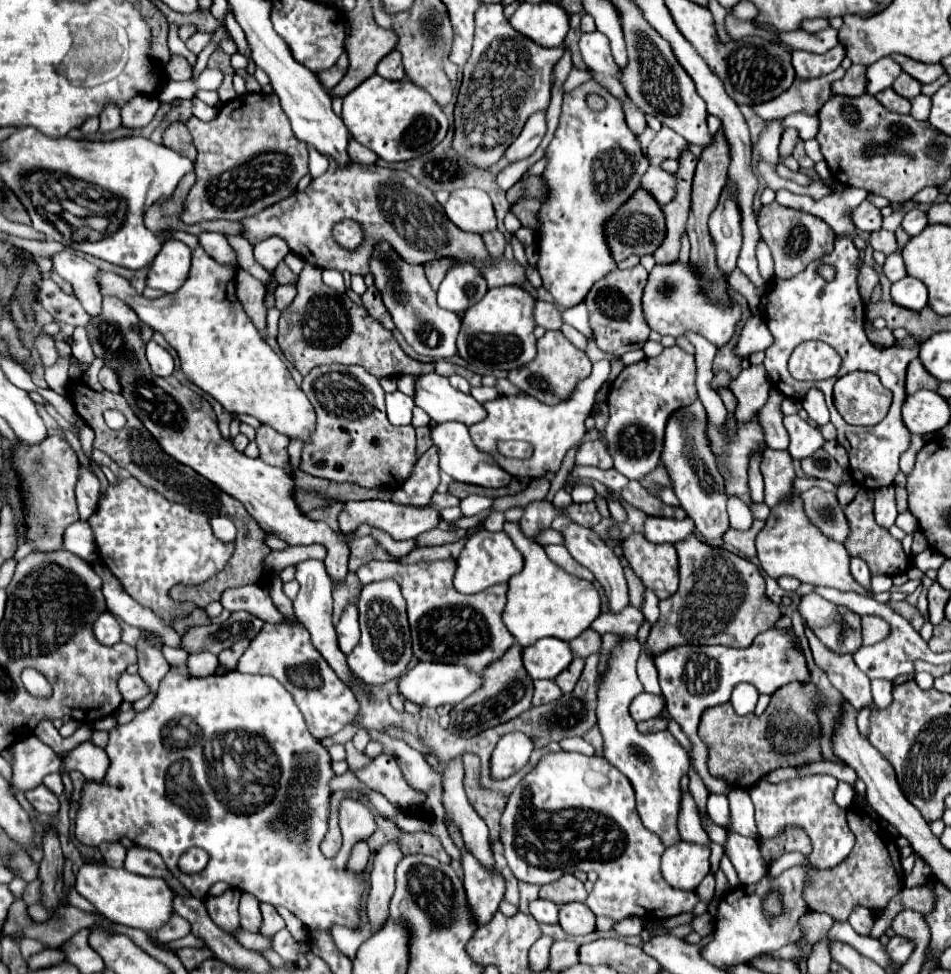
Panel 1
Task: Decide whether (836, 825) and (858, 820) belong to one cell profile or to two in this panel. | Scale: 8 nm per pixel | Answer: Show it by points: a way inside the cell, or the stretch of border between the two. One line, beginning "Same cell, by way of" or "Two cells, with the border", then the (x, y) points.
Two cells, with the border (808, 865), (817, 869), (833, 868), (841, 863), (853, 850), (856, 838), (854, 838), (854, 833), (850, 830), (849, 822), (847, 821), (848, 810)

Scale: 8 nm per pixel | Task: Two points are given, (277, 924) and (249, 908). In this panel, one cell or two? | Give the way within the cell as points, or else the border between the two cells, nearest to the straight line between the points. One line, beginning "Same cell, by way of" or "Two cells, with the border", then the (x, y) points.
Two cells, with the border (259, 932), (263, 921), (262, 913), (260, 911), (260, 902)

